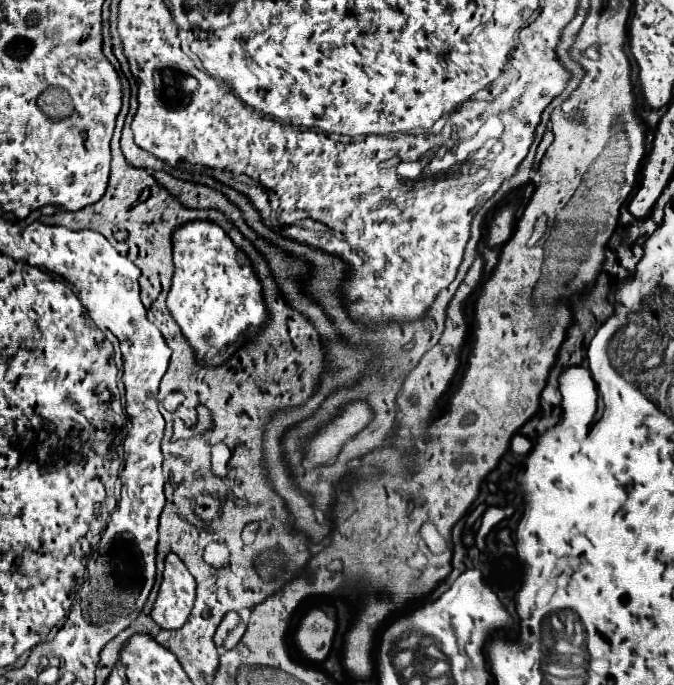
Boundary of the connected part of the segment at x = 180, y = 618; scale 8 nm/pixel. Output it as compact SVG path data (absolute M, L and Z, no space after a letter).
M170 553L166 557L164 579L150 613L154 623L170 631L180 629L190 617L194 605L194 589L196 581L192 579L190 571L186 569L178 555Z

